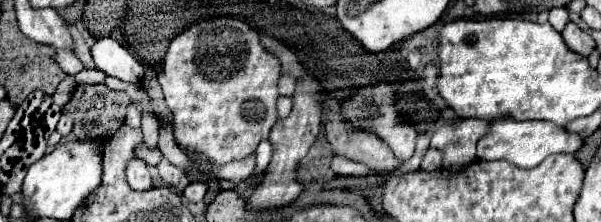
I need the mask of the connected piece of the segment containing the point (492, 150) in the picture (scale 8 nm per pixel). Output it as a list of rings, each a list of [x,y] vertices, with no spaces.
[[[495,120],[491,122],[489,136],[483,136],[477,142],[477,158],[481,160],[507,160],[519,168],[533,168],[541,164],[551,154],[575,154],[585,138],[581,134],[569,132],[561,126],[555,126],[553,122],[543,120],[527,120],[527,122],[515,122],[515,120]]]

